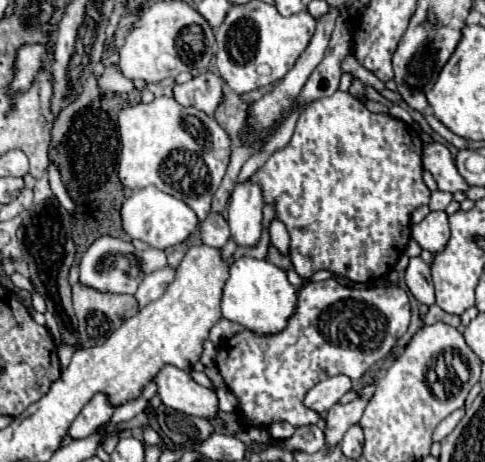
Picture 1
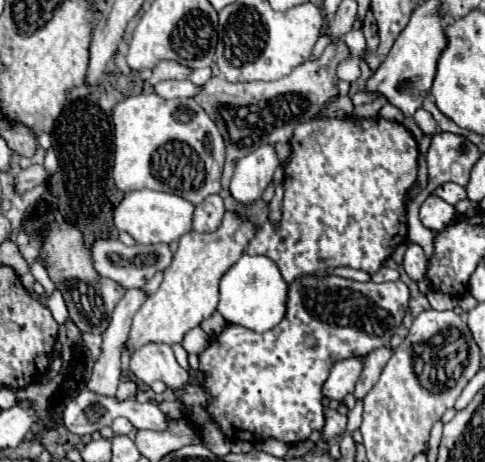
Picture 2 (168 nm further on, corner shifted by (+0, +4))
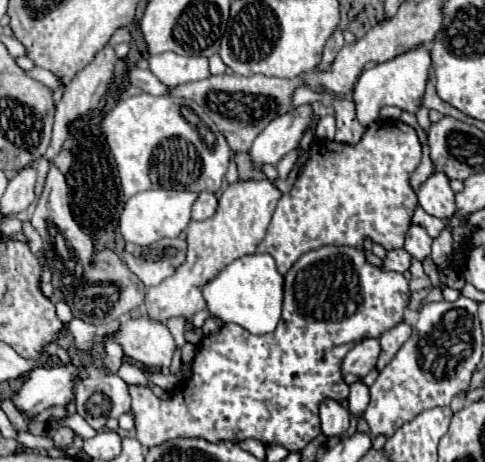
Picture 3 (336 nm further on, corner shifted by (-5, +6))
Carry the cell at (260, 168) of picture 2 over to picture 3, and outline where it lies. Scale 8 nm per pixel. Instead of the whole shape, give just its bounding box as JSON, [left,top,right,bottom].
[249,106,309,170]

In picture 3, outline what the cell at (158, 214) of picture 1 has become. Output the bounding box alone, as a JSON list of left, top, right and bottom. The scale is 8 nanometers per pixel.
[119,190,197,246]

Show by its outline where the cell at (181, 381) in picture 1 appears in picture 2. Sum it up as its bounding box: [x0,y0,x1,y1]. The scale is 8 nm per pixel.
[130,342,188,390]

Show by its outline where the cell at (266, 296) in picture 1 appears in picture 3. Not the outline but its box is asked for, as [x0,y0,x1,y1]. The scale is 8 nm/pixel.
[203,254,283,334]

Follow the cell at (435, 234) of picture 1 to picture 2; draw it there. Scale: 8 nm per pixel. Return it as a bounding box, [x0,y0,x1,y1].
[420,194,456,230]

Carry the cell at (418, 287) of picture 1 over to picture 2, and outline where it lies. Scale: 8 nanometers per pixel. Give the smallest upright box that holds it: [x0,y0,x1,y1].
[402,240,426,282]

